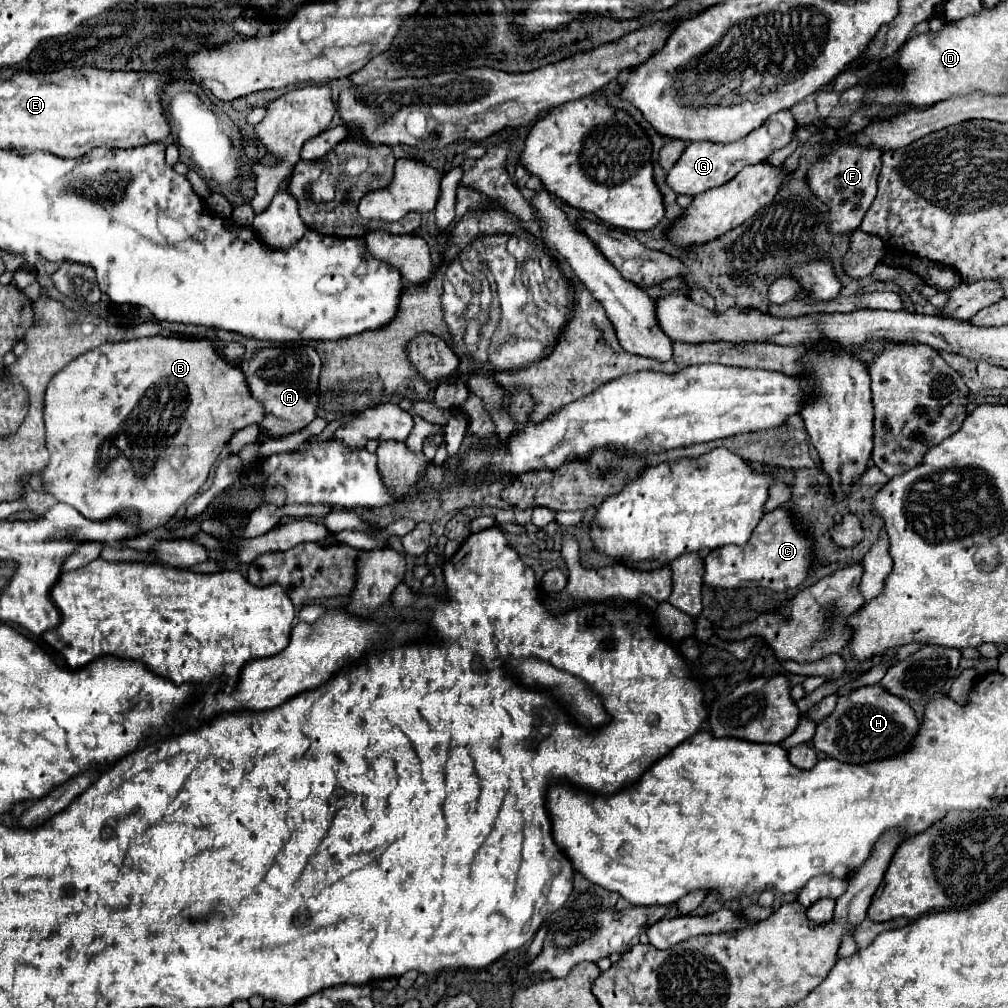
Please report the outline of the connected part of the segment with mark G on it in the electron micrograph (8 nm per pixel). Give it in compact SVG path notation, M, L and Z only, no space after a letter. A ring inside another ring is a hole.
M789 110L777 112L763 126L759 126L759 130L755 130L753 134L749 134L743 140L737 140L733 144L715 144L715 142L687 144L687 148L683 150L677 164L667 172L665 182L675 194L689 194L689 196L701 194L709 188L717 188L717 186L727 184L729 180L733 180L741 172L741 168L761 162L773 150L785 148L791 142L791 138L793 138L791 112Z

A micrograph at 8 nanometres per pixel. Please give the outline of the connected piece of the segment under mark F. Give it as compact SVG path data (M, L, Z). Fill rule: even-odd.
M835 146L829 158L815 162L807 172L807 186L829 206L827 230L831 234L851 234L861 226L865 212L871 208L877 194L877 176L881 170L881 150L857 150L857 146Z

